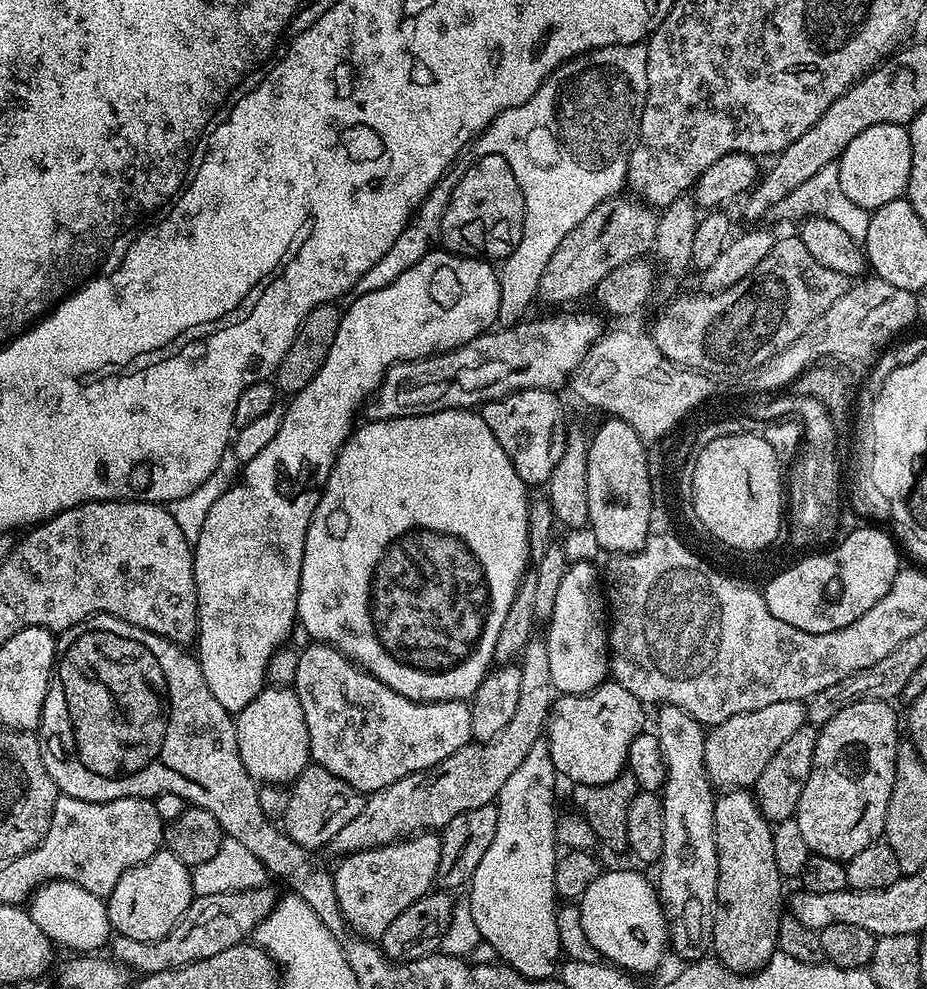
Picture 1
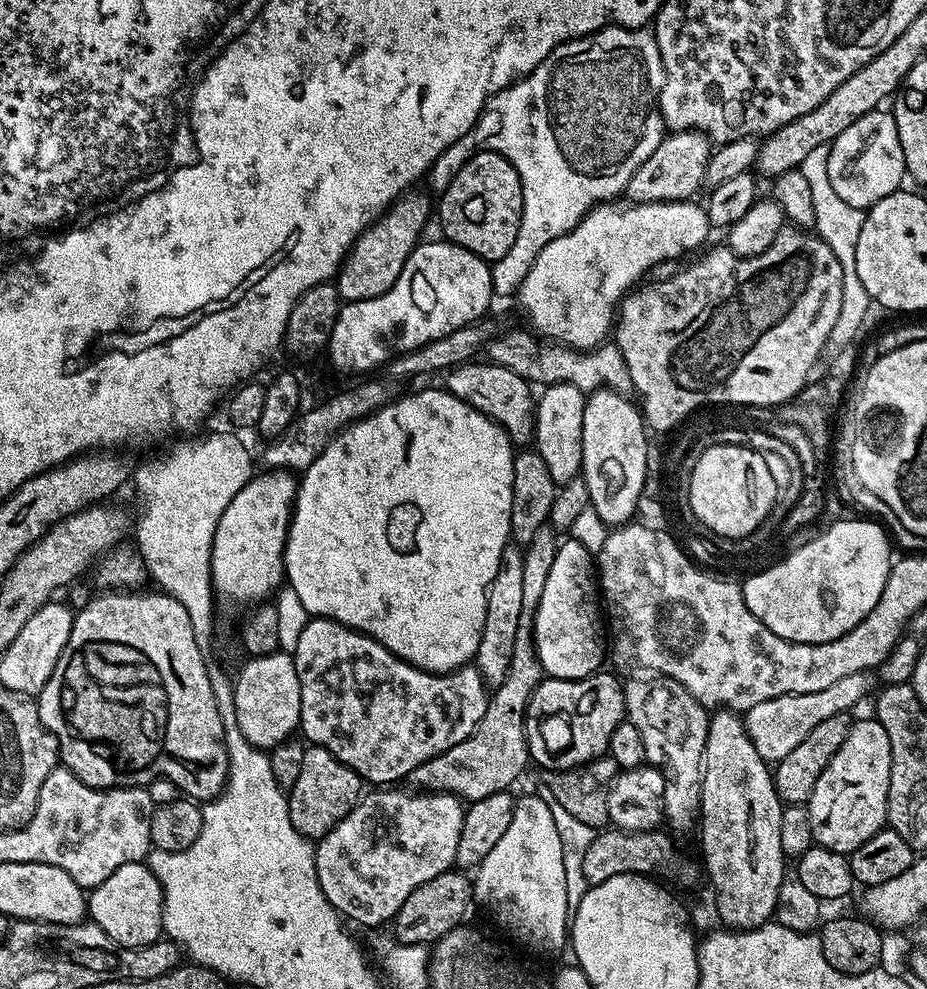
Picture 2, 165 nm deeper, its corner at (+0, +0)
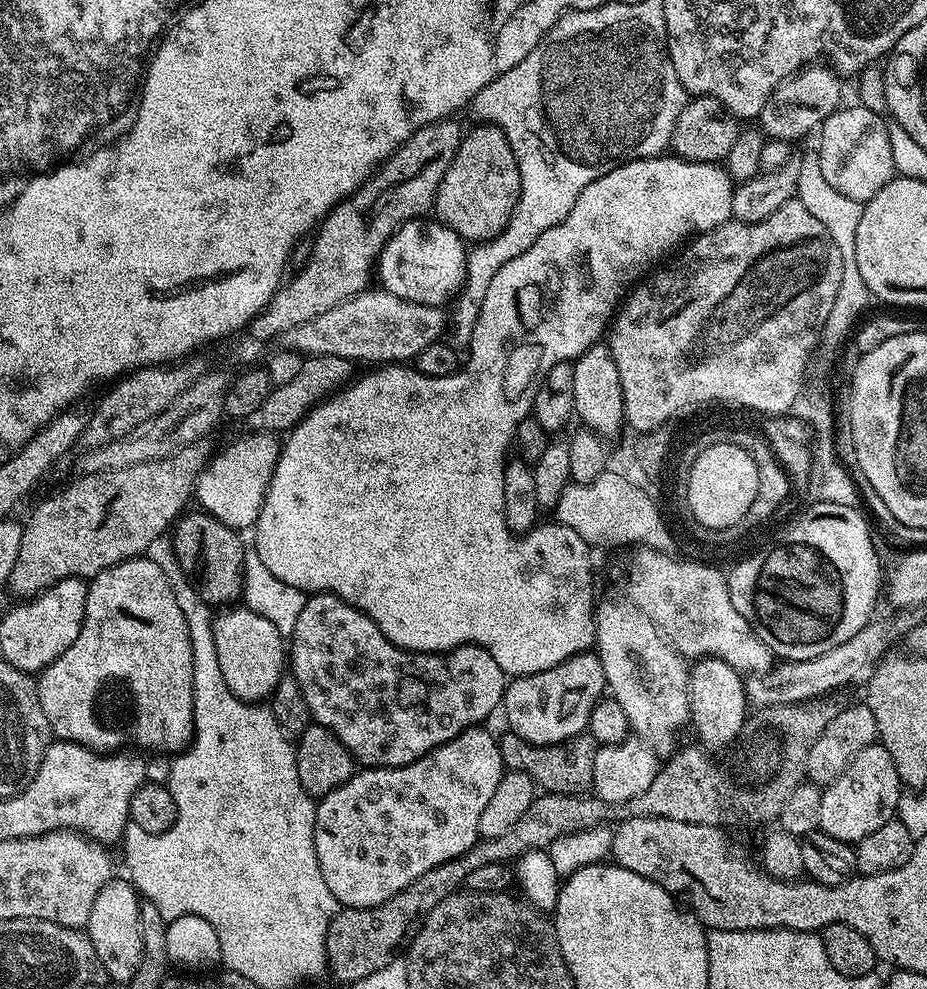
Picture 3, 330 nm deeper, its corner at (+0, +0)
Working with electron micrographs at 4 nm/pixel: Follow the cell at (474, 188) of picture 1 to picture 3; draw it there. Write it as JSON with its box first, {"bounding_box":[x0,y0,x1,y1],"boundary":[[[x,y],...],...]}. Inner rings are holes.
{"bounding_box":[434,122,520,242],"boundary":[[[484,122],[479,126],[461,139],[458,154],[454,154],[454,162],[450,162],[450,170],[438,186],[434,205],[435,215],[465,242],[495,238],[510,222],[520,197],[518,162],[506,134],[494,124]]]}

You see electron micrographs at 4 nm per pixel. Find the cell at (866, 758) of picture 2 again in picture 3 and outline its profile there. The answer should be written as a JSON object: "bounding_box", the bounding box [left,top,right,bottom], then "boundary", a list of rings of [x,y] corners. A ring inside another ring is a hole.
{"bounding_box":[819,744,901,846],"boundary":[[[883,744],[866,746],[866,750],[846,766],[843,774],[823,789],[819,831],[855,846],[866,834],[874,834],[878,826],[886,826],[886,822],[893,820],[901,795],[898,770],[894,770],[894,762]]]}

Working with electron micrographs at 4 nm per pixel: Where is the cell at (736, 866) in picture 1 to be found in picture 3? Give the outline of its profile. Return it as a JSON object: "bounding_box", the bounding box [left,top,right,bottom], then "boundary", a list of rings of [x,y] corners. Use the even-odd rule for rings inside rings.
{"bounding_box":[688,658,750,749],"boundary":[[[700,658],[691,665],[688,674],[690,690],[691,727],[696,727],[700,735],[699,743],[705,749],[724,748],[727,744],[735,745],[740,739],[744,721],[750,715],[748,695],[744,692],[745,677],[721,660]],[[696,664],[696,665],[695,665]]]}

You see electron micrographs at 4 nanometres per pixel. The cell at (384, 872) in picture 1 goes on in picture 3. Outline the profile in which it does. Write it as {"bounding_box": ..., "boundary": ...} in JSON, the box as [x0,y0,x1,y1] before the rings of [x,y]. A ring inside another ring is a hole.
{"bounding_box":[314,726,505,908],"boundary":[[[477,726],[468,728],[462,734],[455,736],[450,742],[430,750],[422,758],[410,762],[401,768],[365,768],[353,772],[352,776],[342,785],[330,794],[319,797],[316,800],[316,817],[314,818],[314,850],[318,854],[318,866],[322,870],[322,878],[326,878],[326,886],[330,886],[330,894],[334,894],[337,905],[345,908],[373,908],[406,890],[426,870],[434,870],[434,866],[442,866],[454,858],[461,856],[466,850],[474,847],[477,840],[480,839],[478,830],[478,818],[482,818],[482,809],[486,802],[494,795],[494,790],[498,787],[498,782],[504,777],[505,766],[502,762],[500,753],[500,741],[495,735],[491,736],[487,732],[487,727]]]}

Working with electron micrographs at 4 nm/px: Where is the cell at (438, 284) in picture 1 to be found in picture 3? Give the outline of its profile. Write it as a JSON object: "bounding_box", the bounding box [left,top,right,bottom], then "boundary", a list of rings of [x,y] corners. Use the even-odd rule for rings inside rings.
{"bounding_box":[378,218,468,306],"boundary":[[[417,218],[407,220],[386,242],[378,261],[378,280],[382,283],[383,291],[390,294],[398,294],[398,298],[406,298],[410,302],[419,304],[435,304],[444,306],[459,293],[464,286],[464,275],[466,274],[466,262],[468,253],[465,241],[461,240],[458,233],[452,228],[447,228],[443,222],[435,219]]]}

